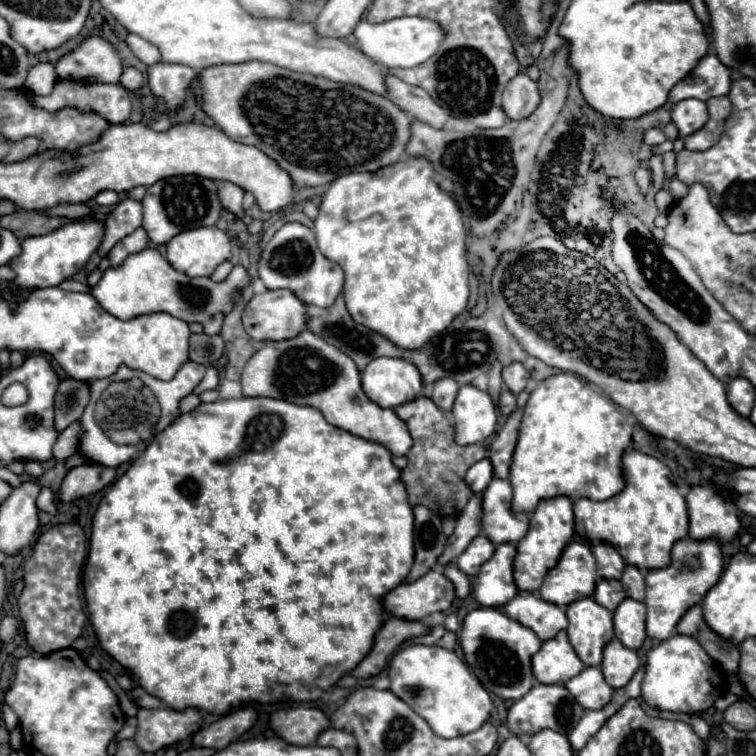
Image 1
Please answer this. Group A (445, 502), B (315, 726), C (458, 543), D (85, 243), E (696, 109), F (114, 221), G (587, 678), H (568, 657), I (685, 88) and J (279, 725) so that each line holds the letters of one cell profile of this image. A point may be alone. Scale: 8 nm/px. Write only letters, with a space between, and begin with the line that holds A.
A
B J
C
D
E
F
G
H
I

